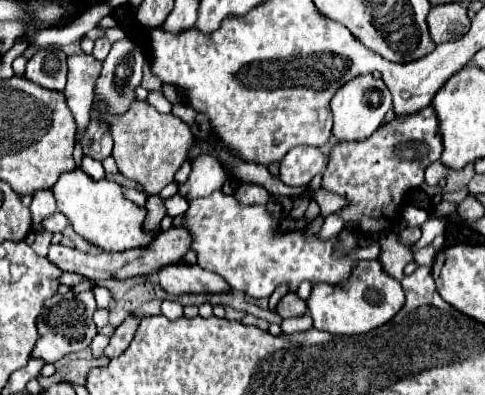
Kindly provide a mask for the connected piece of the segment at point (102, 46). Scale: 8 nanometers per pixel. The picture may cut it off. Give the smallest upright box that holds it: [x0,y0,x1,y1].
[93,38,111,62]

